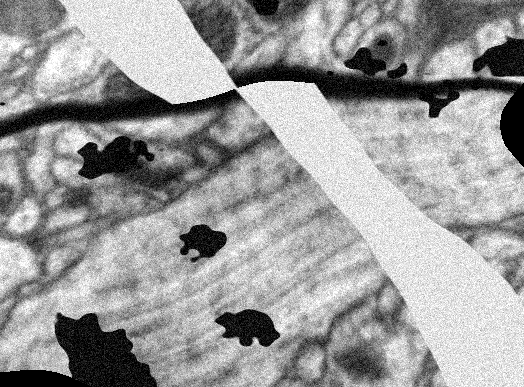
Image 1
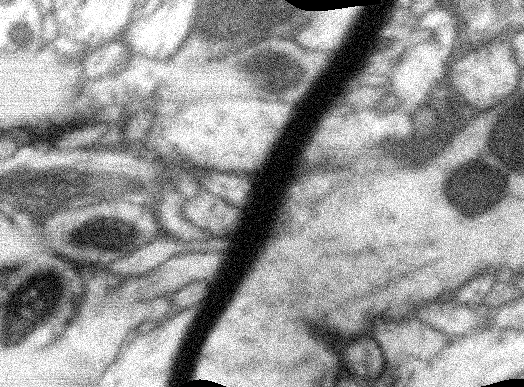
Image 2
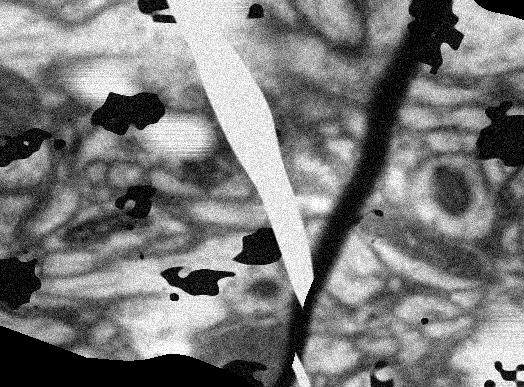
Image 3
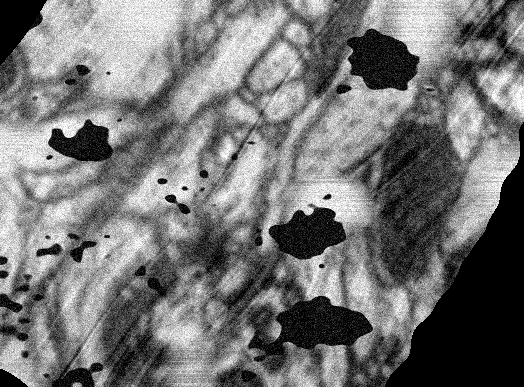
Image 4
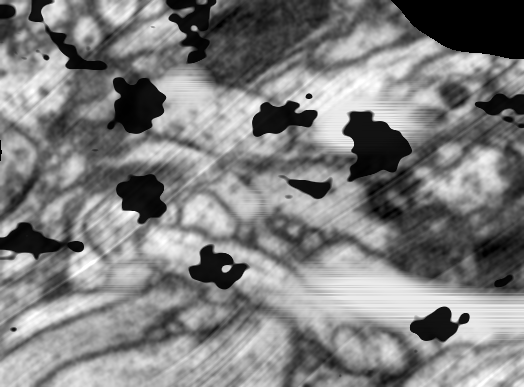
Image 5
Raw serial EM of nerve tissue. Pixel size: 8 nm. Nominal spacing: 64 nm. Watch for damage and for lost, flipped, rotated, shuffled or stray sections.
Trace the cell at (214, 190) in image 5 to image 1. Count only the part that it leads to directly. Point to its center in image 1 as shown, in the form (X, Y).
(76, 143)

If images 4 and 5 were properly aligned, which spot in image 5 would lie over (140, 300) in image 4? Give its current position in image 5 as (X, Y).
(471, 228)

